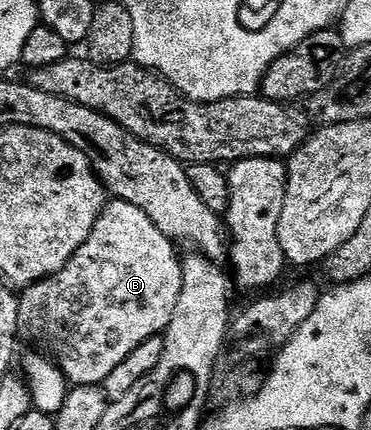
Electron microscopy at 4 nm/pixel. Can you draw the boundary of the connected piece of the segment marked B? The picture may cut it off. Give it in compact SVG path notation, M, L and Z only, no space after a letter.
M111 198L100 213L92 233L88 233L88 241L84 241L84 245L80 245L80 249L76 249L76 253L72 253L68 265L64 265L64 269L60 269L60 273L47 279L41 279L39 283L34 283L21 292L18 300L19 336L25 342L27 339L34 346L31 348L37 349L41 354L49 357L61 369L67 384L75 387L101 385L108 377L108 373L112 373L112 369L116 369L116 365L120 365L120 361L124 361L124 357L128 357L128 353L132 353L132 349L136 349L136 345L144 345L144 341L148 341L154 335L162 335L172 321L172 313L176 313L176 301L182 292L182 259L174 250L176 250L175 244L168 237L164 237L164 233L160 233L160 229L156 229L156 225L152 225L152 221L148 221L148 213L144 213L144 209L136 209L136 205L128 205L128 201L123 199Z

